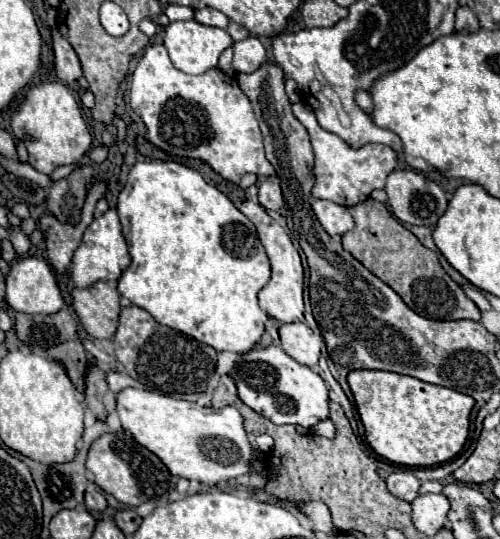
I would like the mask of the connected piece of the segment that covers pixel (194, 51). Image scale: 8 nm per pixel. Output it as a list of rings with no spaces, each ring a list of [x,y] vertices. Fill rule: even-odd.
[[[194,19],[192,21],[174,21],[166,27],[166,33],[164,33],[164,45],[170,53],[174,67],[190,75],[202,75],[208,69],[214,69],[218,65],[218,57],[222,55],[222,51],[226,47],[232,47],[232,43],[234,43],[232,37],[224,29],[200,25]]]

